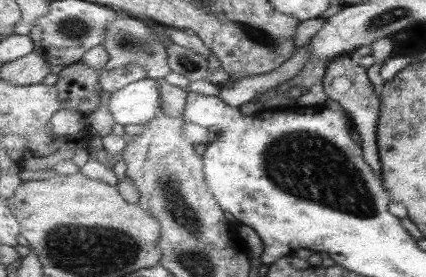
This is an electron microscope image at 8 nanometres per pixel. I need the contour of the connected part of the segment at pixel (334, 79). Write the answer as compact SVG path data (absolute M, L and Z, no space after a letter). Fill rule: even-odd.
M340 56L326 64L326 72L323 75L323 89L327 97L337 101L349 116L362 139L362 147L365 160L374 168L378 175L382 175L382 163L380 163L380 148L378 145L378 120L382 109L379 91L374 90L372 81L368 79L366 68L354 61L350 56Z

